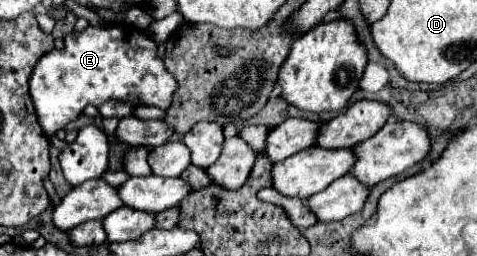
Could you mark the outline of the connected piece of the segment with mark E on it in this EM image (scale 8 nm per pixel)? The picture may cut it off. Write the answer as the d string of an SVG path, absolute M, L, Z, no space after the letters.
M114 23L114 25L104 25L102 29L98 27L86 27L82 33L70 33L66 35L66 47L52 49L46 53L34 67L32 77L30 77L30 95L38 113L38 121L44 129L46 135L54 135L58 129L74 121L88 103L92 105L102 105L108 99L118 99L118 101L132 101L132 103L142 103L142 105L154 105L160 109L168 109L172 103L172 95L178 87L176 79L166 71L164 61L156 55L156 45L144 33L142 29L130 25L130 23Z

